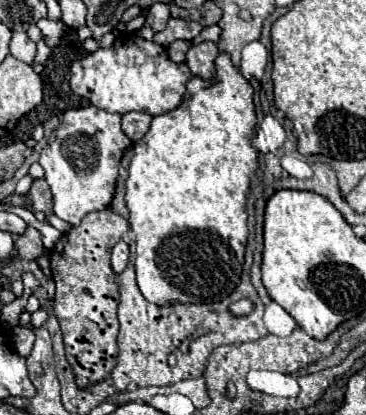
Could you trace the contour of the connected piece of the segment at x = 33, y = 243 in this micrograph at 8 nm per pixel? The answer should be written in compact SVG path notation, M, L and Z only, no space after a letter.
M26 230L22 238L16 238L16 250L18 250L18 256L24 260L32 260L48 252L48 248L44 248L40 240L38 230Z

